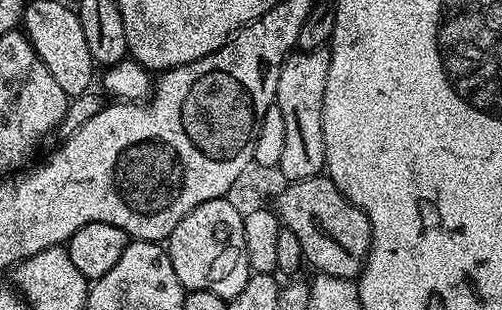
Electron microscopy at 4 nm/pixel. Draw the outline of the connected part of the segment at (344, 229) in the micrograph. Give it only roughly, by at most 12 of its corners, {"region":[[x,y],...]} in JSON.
{"region":[[329,175],[278,192],[305,263],[354,280],[370,223]]}

